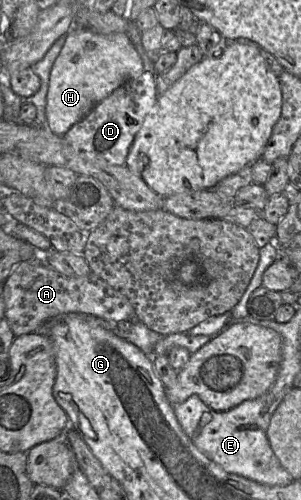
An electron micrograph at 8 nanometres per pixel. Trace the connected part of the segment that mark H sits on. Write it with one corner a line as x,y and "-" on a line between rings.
71,28
50,74
46,102
49,129
64,136
115,89
144,71
142,59
128,33
102,35
85,28

